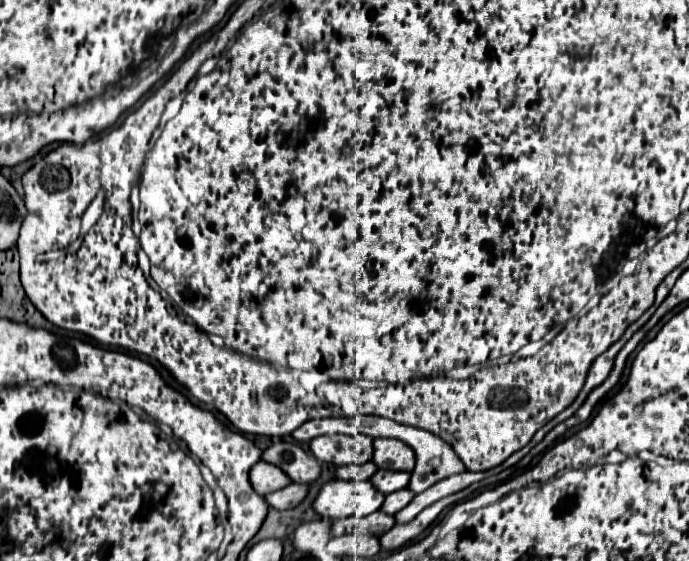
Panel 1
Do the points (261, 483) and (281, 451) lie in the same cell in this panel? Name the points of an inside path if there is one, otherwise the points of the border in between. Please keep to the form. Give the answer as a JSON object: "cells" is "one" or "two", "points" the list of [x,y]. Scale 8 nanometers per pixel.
{"cells":"two","points":[[261,459],[264,462],[272,463],[274,466],[281,468],[282,472],[290,477],[291,482]]}

